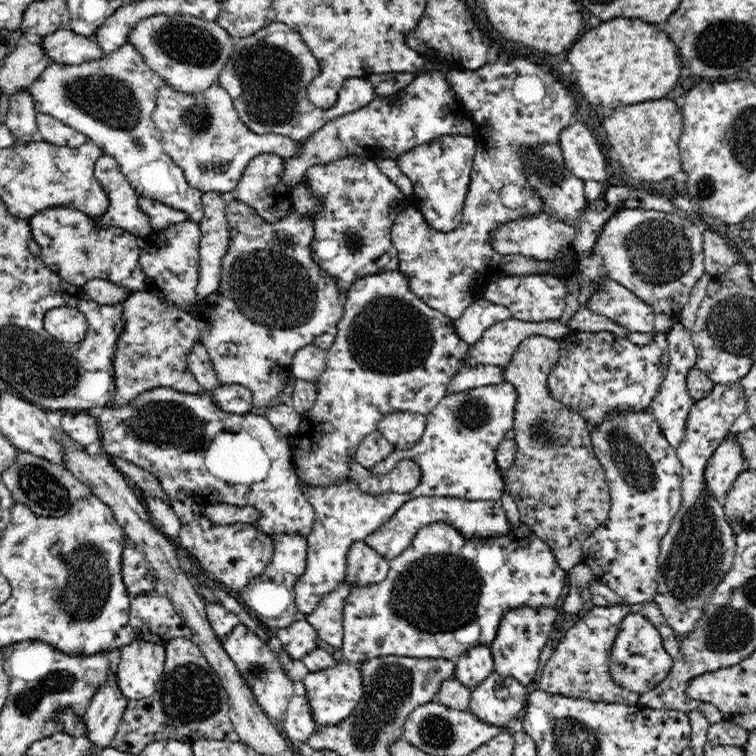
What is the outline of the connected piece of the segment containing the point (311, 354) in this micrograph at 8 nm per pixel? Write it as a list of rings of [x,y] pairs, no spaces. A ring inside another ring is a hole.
[[[312,342],[296,351],[290,371],[297,379],[317,381],[326,365],[327,351]]]

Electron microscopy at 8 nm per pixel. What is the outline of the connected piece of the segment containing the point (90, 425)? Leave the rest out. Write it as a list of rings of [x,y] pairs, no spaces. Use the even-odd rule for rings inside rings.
[[[86,411],[63,412],[60,431],[78,444],[92,444],[101,441],[97,419]]]

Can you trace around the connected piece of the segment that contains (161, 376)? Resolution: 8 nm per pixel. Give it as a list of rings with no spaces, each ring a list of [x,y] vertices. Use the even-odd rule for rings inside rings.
[[[139,291],[123,301],[123,320],[126,327],[118,338],[118,348],[115,352],[114,369],[116,392],[111,404],[130,404],[140,393],[152,390],[156,387],[176,389],[178,392],[202,393],[204,390],[188,366],[188,352],[201,340],[199,334],[200,320],[196,314],[188,310],[177,308],[164,303],[160,296]]]

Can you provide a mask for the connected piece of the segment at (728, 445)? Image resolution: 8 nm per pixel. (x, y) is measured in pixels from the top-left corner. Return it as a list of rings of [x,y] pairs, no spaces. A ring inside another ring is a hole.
[[[729,433],[720,446],[708,459],[704,471],[707,490],[718,500],[726,498],[728,489],[736,477],[744,471],[744,453],[736,442],[735,434]]]

